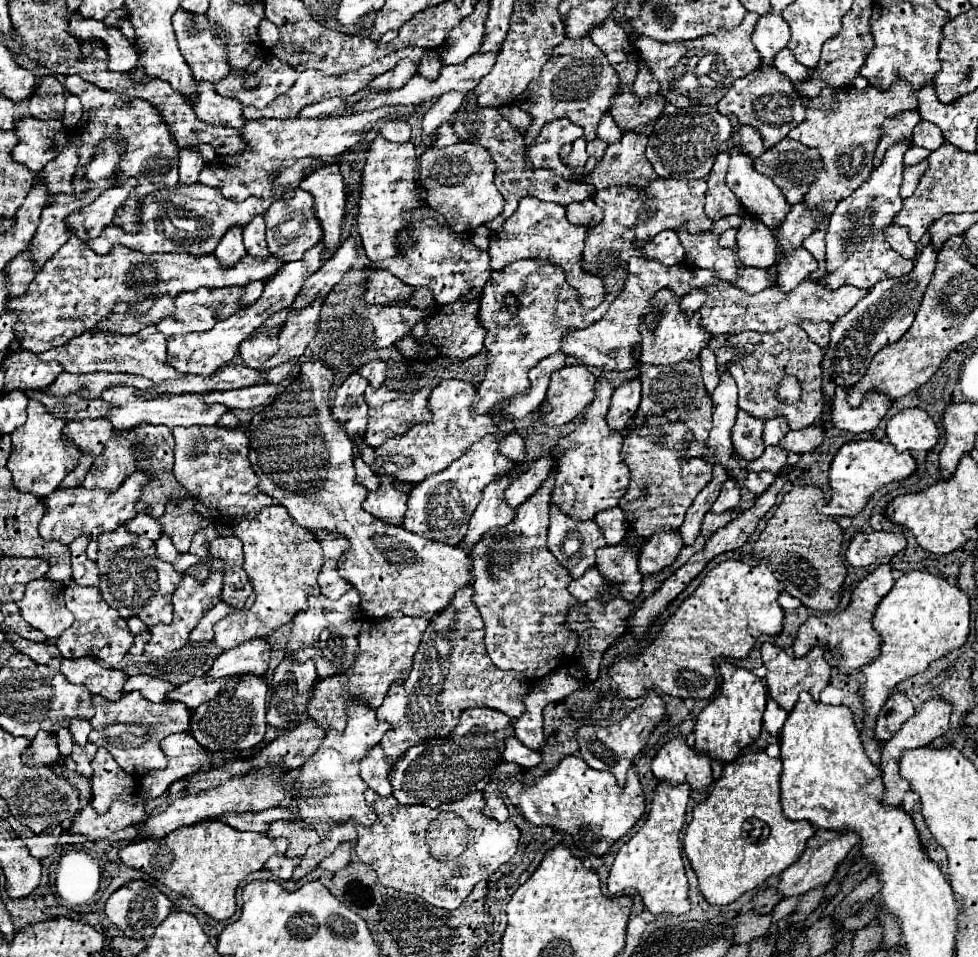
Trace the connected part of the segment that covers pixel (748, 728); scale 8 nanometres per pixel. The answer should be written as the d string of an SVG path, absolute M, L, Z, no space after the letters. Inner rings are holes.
M724 659L718 663L718 673L722 677L718 695L700 711L696 719L694 749L706 751L712 759L728 763L736 759L746 745L758 739L762 729L762 711L766 705L766 687L752 671L736 667Z

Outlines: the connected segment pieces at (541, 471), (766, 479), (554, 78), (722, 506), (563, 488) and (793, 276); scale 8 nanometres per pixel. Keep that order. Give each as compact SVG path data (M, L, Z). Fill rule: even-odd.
M544 455L526 473L522 473L520 477L516 477L510 483L510 487L504 491L506 503L510 507L522 505L540 487L540 483L546 479L548 471L550 471L550 455Z
M764 471L762 477L758 473L748 473L742 485L748 491L752 491L752 493L758 495L758 493L762 493L762 489L766 489L766 485L770 485L770 481L774 481L774 477L776 477L776 473L770 473L770 471Z
M566 37L560 45L554 47L554 55L542 69L542 75L532 81L526 93L522 93L522 97L516 101L516 105L526 109L534 119L530 129L524 133L526 145L532 145L532 139L538 135L538 127L560 117L568 117L572 123L580 125L584 129L586 141L596 139L600 117L610 111L612 99L616 99L620 93L622 87L618 73L614 73L614 67L608 63L606 55L590 41L590 37Z
M728 479L724 489L722 489L722 493L720 493L720 497L714 501L710 511L712 513L724 513L728 509L738 507L738 503L740 503L740 487L736 485L734 479Z
M606 379L596 383L596 399L586 409L580 425L558 445L558 475L556 487L552 491L552 503L558 505L566 515L574 519L592 519L598 511L618 505L618 499L628 489L628 469L620 457L622 435L610 433L606 423L606 413L610 407L612 385Z
M800 245L792 251L776 249L776 267L778 267L778 285L782 285L786 291L792 291L800 281L808 279L808 275L816 269L816 261L812 253Z

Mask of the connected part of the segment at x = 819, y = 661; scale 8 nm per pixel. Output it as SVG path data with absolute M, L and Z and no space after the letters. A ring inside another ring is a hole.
M762 643L762 661L768 669L766 673L766 685L768 685L768 693L770 697L786 711L792 711L796 701L798 701L798 695L800 691L808 691L814 701L820 699L820 693L822 689L828 685L830 681L830 665L828 661L824 659L824 649L822 647L812 647L804 657L794 657L794 655L788 655L784 649L772 645L772 643Z

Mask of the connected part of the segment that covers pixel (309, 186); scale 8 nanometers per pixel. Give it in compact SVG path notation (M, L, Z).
M334 163L320 167L312 175L308 175L308 179L300 183L300 187L312 193L312 197L316 199L314 211L322 223L324 243L326 243L324 259L330 259L340 245L340 221L346 205L344 177L340 173L340 165Z

